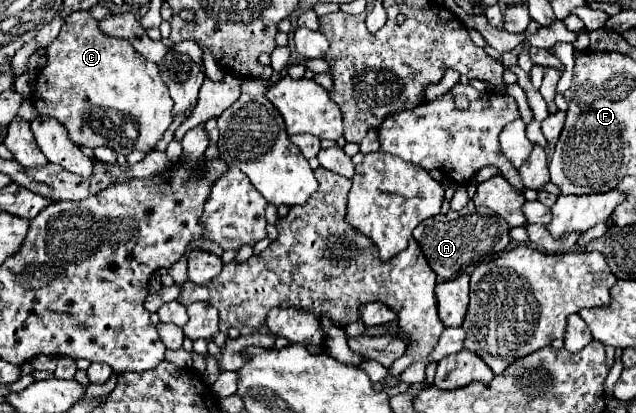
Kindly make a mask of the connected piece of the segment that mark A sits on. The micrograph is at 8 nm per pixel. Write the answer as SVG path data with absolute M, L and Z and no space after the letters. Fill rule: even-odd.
M471 201L461 211L449 211L447 215L437 215L423 221L413 231L415 241L419 243L427 263L441 279L453 279L459 271L467 269L469 265L487 261L493 253L501 253L511 243L509 225L501 217L495 217L489 209L475 207ZM465 227L469 227L469 239L463 235Z

